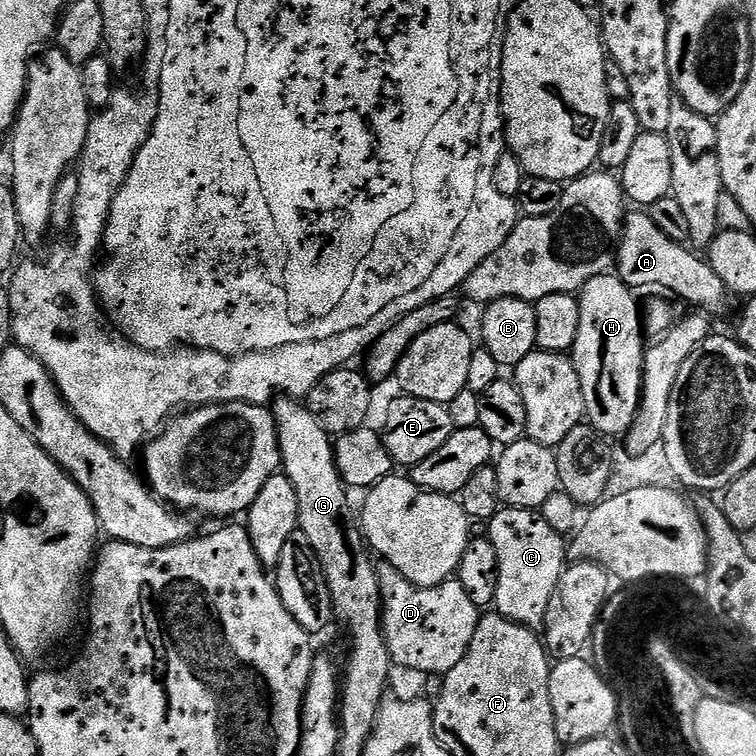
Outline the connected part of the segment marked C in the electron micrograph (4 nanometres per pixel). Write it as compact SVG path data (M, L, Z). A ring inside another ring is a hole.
M501 507L493 520L487 521L486 535L498 554L498 594L495 611L533 630L543 629L550 598L566 567L566 540L531 508Z

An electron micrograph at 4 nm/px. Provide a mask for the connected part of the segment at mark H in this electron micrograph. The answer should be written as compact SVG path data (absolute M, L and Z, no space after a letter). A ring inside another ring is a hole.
M605 274L590 278L578 293L580 302L580 322L578 338L570 353L572 365L582 386L584 399L584 415L587 423L605 437L623 437L629 426L634 422L636 411L640 409L640 391L644 381L644 353L646 351L646 333L642 327L642 308L634 297L633 289L629 288L619 275Z

